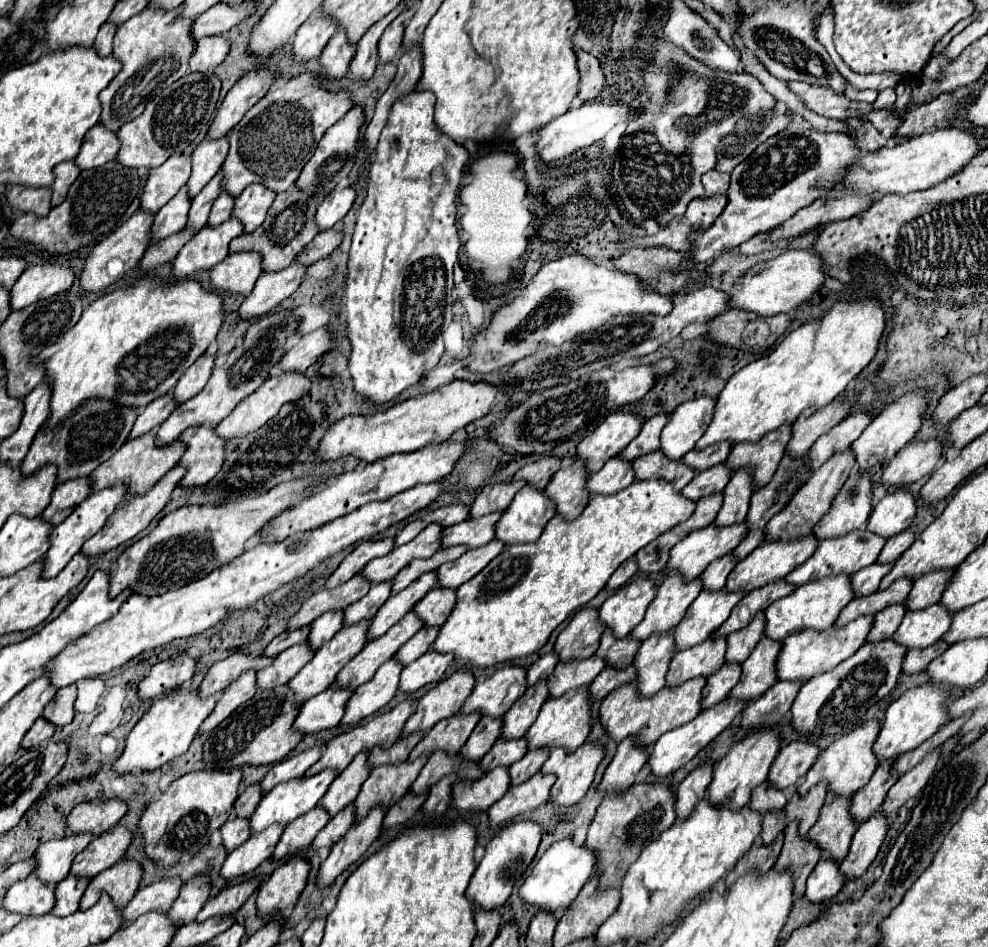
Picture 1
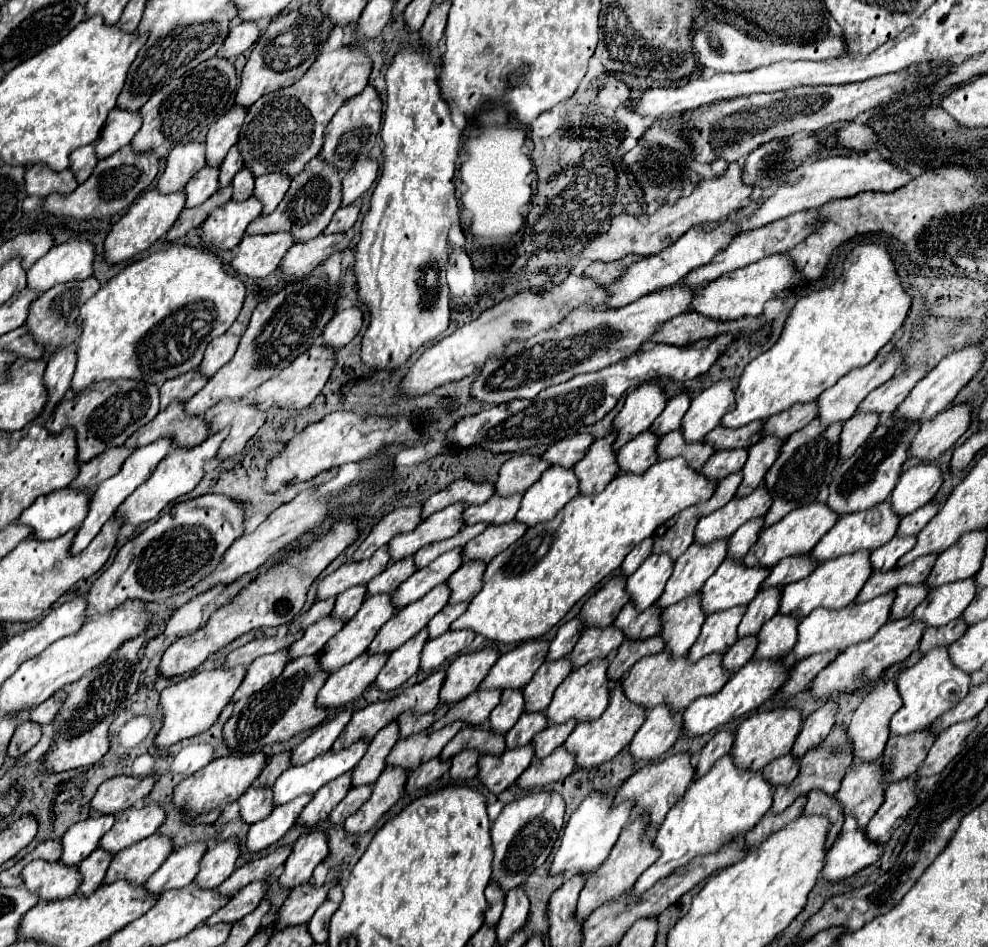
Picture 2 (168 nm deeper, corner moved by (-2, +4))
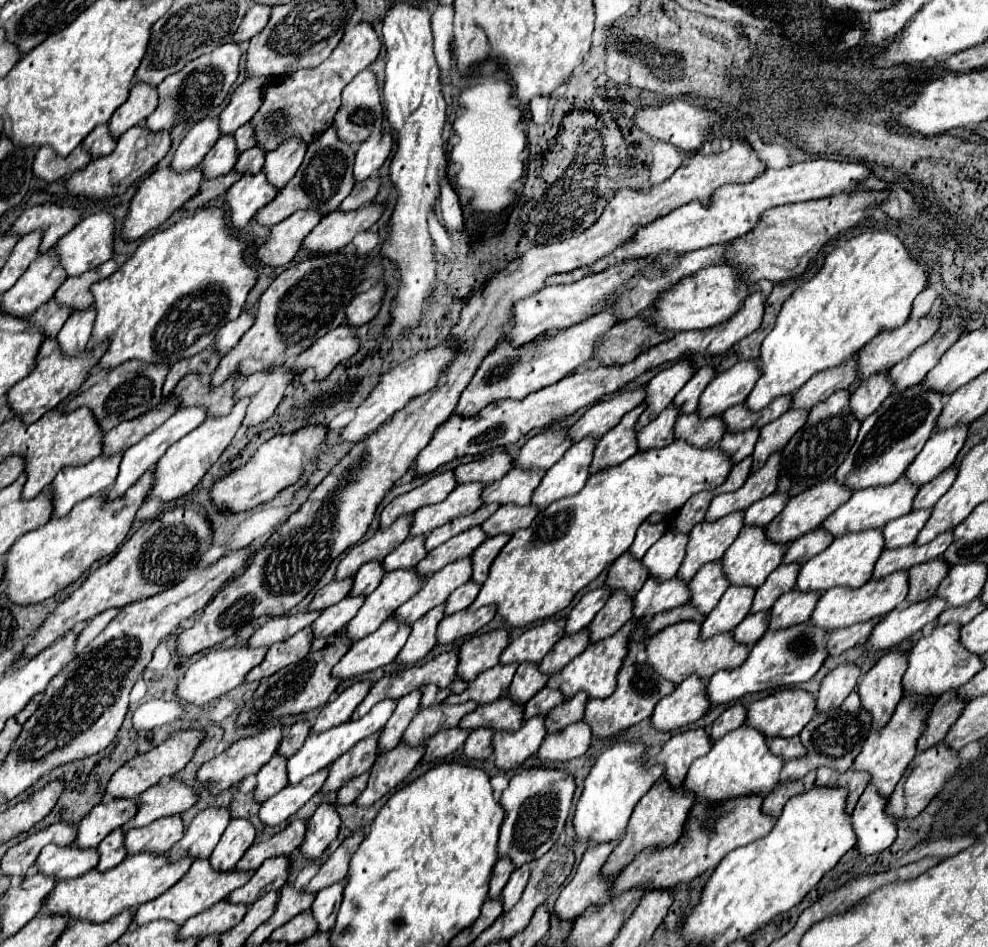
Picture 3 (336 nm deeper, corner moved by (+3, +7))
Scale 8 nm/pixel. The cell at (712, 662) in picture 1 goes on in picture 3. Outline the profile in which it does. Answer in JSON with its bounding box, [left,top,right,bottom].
[701,587,755,639]

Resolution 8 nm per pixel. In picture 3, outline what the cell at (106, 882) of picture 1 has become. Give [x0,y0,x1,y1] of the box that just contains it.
[125,815,185,855]

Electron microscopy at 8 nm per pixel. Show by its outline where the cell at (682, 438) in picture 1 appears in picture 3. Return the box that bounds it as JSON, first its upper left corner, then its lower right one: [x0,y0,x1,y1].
[699,359,761,419]

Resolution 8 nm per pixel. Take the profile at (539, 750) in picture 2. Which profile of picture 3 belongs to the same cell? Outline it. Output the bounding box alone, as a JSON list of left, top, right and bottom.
[545,691,589,733]

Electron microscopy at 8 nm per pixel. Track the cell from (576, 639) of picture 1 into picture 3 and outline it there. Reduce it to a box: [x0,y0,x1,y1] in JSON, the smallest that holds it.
[607,551,649,597]

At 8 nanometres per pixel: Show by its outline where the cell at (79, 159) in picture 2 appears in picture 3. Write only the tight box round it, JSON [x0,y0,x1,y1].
[81,125,117,157]

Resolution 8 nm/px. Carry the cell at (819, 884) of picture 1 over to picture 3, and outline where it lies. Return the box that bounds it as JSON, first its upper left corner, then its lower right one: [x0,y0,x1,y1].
[853,783,897,855]

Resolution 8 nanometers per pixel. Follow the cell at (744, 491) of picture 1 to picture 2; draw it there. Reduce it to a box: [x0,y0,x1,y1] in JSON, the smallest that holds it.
[736,438,780,498]

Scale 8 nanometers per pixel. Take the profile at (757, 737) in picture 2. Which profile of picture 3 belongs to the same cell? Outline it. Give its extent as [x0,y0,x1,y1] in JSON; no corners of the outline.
[747,689,815,741]

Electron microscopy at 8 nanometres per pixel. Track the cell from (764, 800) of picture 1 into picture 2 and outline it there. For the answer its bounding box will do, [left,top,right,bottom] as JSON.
[762,754,798,786]

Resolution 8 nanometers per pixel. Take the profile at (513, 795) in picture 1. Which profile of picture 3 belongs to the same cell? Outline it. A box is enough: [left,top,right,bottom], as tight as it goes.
[539,721,591,761]

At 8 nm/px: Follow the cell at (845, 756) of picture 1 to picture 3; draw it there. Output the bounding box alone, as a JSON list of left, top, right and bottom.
[859,651,905,729]

